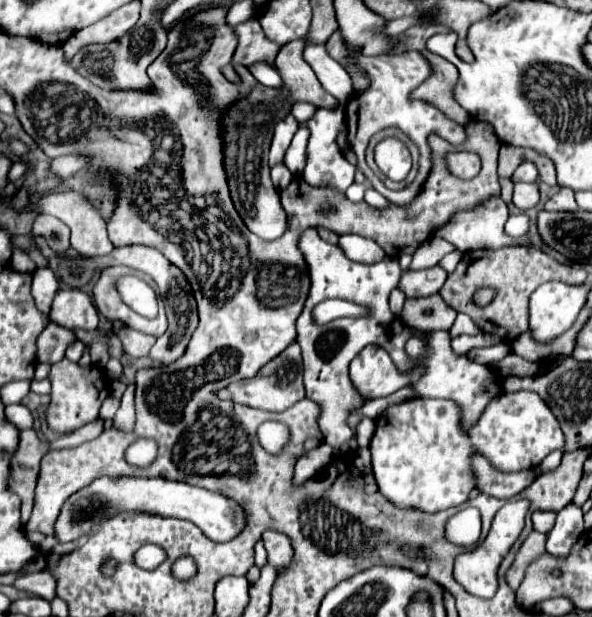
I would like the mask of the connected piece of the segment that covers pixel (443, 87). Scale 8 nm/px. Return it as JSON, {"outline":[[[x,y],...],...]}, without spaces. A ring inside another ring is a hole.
{"outline":[[[423,51],[423,55],[431,61],[433,75],[413,91],[412,98],[437,105],[443,113],[447,113],[447,117],[465,125],[467,121],[471,121],[471,115],[455,101],[455,95],[453,95],[455,81],[459,77],[457,67],[447,59],[441,59],[439,55],[433,55],[429,51]]]}

